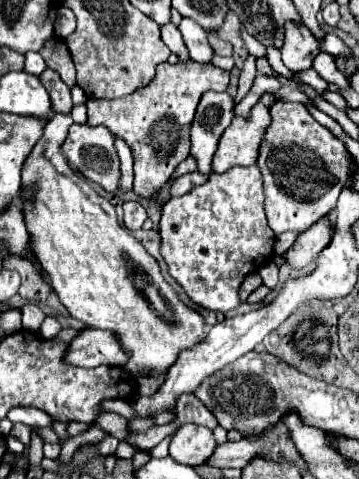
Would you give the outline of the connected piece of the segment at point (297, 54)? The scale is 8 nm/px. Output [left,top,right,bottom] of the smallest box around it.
[281,21,319,71]

